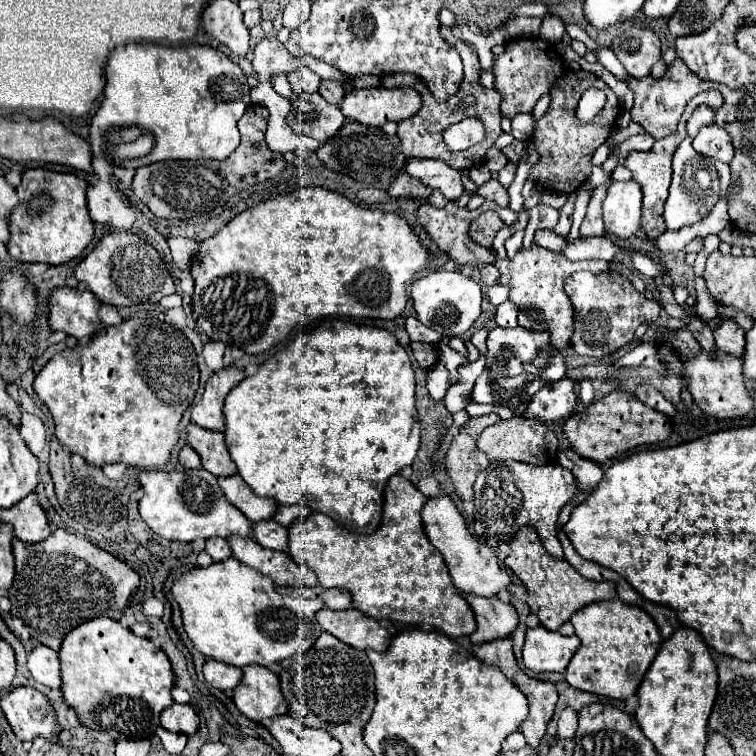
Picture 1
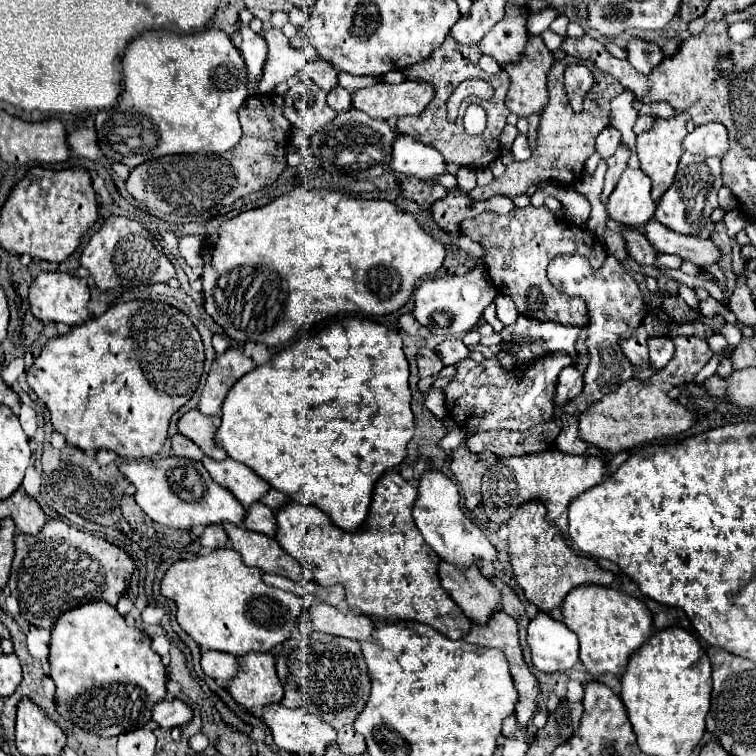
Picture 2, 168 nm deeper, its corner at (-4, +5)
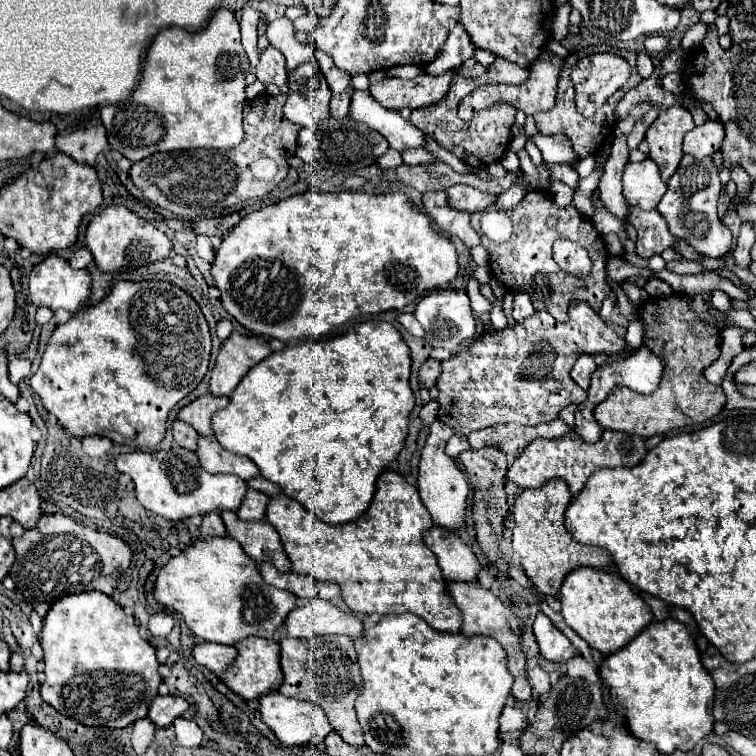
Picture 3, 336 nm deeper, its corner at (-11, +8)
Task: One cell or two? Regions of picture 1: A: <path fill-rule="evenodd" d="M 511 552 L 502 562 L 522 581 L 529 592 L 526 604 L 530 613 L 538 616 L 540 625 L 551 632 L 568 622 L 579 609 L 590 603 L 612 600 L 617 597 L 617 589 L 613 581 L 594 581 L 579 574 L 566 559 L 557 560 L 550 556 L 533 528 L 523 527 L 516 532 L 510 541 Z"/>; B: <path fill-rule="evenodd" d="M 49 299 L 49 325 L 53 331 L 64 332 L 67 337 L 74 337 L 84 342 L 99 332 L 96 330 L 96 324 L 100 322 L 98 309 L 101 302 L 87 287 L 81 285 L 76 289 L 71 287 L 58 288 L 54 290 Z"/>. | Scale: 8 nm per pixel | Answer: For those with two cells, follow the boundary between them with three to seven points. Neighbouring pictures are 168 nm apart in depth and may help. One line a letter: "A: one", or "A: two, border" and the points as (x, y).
A: one
B: one

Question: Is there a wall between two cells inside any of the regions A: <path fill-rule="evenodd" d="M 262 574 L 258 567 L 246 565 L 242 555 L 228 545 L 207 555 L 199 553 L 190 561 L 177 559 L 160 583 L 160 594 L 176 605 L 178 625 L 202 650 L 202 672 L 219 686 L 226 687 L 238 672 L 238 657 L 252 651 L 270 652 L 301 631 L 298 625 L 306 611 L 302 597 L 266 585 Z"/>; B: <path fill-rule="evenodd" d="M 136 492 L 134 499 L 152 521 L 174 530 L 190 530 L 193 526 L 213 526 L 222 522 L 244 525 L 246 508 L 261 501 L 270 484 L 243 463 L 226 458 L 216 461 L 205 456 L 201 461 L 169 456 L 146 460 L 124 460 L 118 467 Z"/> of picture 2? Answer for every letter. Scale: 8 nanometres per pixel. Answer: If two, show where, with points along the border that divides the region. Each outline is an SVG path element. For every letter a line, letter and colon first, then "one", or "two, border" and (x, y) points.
A: two, border (202, 650), (222, 650), (236, 658)
B: two, border (201, 459), (201, 463), (209, 476), (223, 486), (245, 508)

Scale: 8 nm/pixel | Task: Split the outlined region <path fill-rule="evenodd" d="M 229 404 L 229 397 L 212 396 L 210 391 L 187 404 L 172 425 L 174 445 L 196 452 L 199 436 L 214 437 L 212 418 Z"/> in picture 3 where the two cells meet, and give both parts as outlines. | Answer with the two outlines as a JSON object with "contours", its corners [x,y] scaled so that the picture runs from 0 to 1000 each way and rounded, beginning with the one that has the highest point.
{"contours":[[[[278,517],[247,534],[234,548],[234,554],[258,566],[265,577],[283,578],[280,553],[290,542],[295,542],[303,534],[303,525],[280,524]]],[[[234,554],[228,562],[230,589],[259,598],[262,593],[263,573],[253,563]]]]}

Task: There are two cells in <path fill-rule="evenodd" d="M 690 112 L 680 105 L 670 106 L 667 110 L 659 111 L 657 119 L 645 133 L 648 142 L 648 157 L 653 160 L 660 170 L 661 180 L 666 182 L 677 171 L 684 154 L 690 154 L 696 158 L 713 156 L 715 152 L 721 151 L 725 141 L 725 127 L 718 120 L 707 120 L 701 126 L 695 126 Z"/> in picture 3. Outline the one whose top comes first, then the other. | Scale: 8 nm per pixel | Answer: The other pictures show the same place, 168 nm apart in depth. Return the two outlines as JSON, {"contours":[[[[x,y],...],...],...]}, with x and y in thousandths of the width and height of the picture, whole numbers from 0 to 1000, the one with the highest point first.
{"contours":[[[[886,140],[872,147],[869,157],[853,176],[857,208],[869,217],[877,241],[882,242],[903,210],[906,176],[918,169],[914,153],[903,140]]],[[[935,159],[927,167],[919,167],[906,176],[903,185],[903,198],[906,204],[931,209],[943,206],[946,201],[954,200],[959,187],[959,168],[950,159]]]]}

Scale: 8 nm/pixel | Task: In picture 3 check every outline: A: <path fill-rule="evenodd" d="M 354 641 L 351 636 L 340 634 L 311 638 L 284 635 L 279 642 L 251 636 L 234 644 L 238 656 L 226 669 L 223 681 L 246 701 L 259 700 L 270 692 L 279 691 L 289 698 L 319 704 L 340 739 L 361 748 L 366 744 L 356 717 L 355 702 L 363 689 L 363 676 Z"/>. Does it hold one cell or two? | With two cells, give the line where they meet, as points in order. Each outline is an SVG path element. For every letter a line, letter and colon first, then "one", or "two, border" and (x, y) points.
A: two, border (278, 642), (279, 663), (283, 675), (279, 690)

